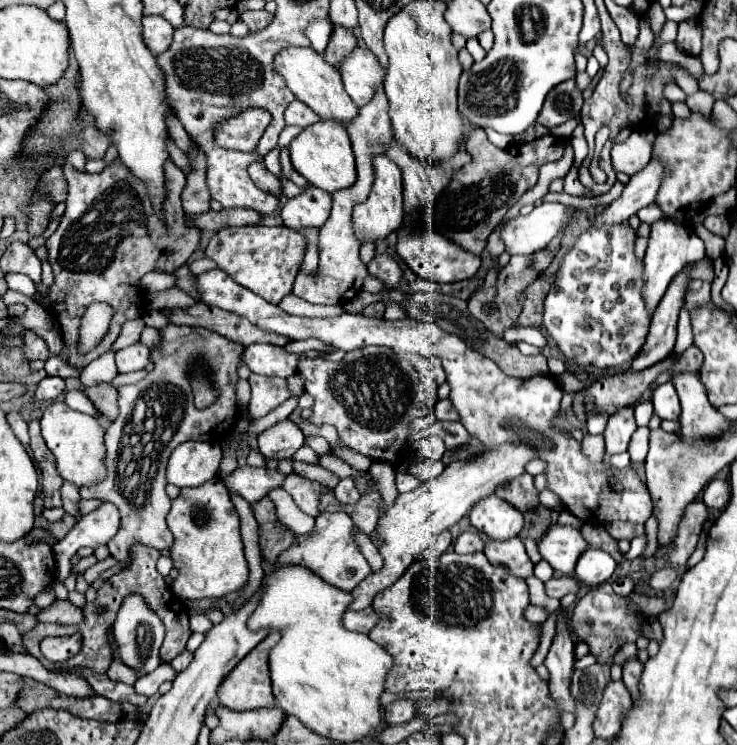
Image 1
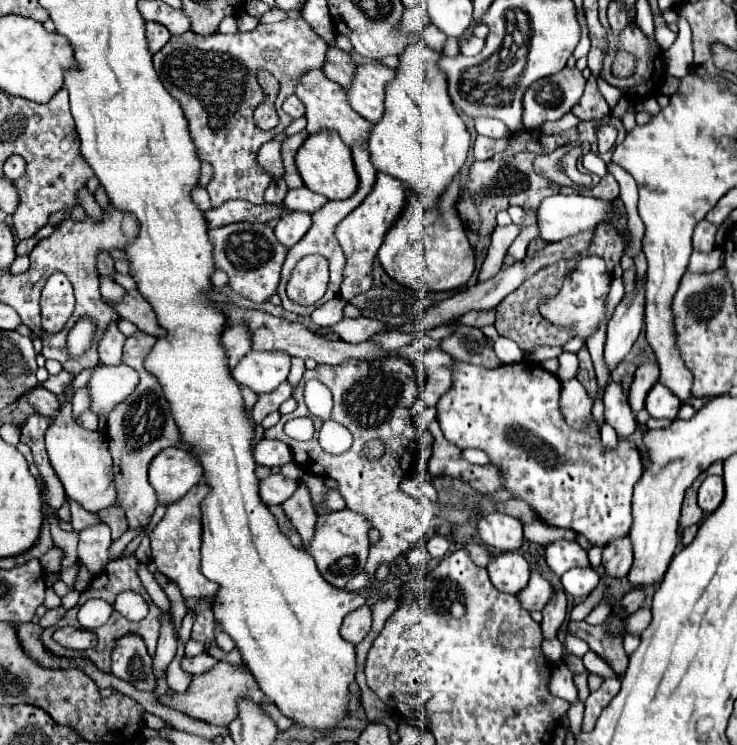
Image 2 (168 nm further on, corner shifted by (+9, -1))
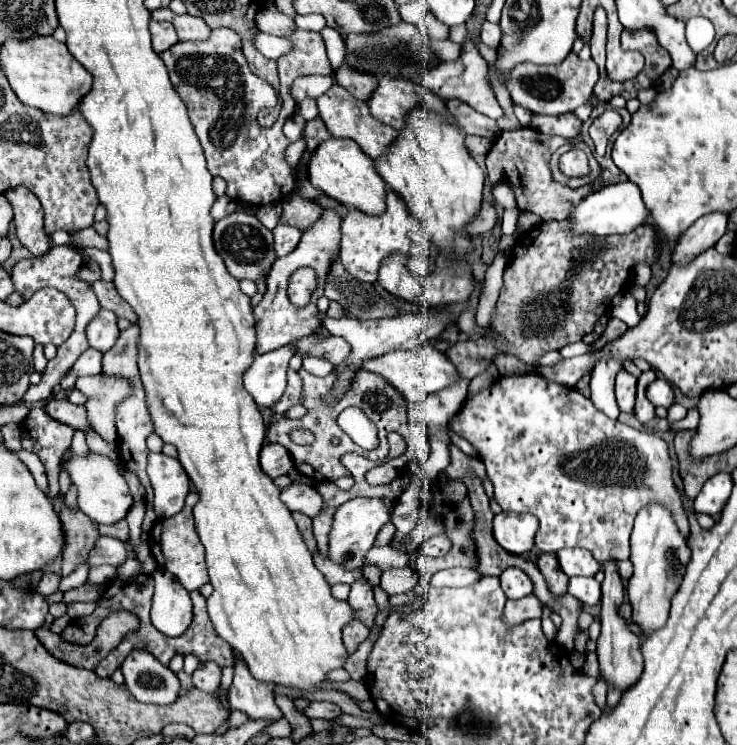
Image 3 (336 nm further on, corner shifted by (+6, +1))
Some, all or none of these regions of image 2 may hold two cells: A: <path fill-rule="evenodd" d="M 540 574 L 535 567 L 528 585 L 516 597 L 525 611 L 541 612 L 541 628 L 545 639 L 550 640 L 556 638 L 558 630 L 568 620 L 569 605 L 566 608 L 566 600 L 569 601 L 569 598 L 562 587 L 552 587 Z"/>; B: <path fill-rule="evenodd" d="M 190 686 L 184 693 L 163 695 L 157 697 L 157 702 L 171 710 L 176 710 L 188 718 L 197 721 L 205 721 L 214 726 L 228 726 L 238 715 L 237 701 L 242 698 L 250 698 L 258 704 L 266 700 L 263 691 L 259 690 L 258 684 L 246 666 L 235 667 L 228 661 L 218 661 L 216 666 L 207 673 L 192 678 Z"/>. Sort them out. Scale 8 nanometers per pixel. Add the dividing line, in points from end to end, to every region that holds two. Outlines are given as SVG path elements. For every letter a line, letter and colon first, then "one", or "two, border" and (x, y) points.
A: two, border (553, 587), (552, 596), (541, 609), (541, 612)
B: one

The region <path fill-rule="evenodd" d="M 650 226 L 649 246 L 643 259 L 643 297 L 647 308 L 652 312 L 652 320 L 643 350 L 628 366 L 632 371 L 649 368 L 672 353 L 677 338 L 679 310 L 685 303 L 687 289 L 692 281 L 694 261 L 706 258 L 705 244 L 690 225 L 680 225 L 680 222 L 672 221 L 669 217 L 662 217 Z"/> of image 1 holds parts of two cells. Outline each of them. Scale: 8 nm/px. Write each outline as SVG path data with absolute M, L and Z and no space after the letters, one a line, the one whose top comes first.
M662 217L650 224L649 246L643 259L644 263L644 290L643 297L646 306L654 313L661 298L675 275L690 262L704 260L706 248L703 240L696 236L690 225L680 225L680 222L672 221L669 217Z
M694 262L688 263L672 278L667 291L661 298L657 309L652 313L652 320L643 350L633 359L628 368L632 371L643 369L668 358L674 349L677 338L679 310L685 303L687 289L692 281Z

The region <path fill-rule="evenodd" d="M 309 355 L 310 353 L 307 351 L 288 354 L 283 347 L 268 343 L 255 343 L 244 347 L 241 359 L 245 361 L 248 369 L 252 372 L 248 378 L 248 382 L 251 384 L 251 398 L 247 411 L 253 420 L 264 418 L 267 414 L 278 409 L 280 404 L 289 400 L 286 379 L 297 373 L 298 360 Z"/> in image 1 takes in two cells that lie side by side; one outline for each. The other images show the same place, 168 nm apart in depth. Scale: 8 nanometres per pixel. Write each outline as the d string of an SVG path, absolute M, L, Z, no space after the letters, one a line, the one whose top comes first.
M255 343L244 347L241 359L254 374L287 379L297 373L298 360L309 355L307 351L288 354L283 347L268 343Z
M251 373L248 379L251 384L251 398L247 411L253 420L264 418L278 409L280 404L289 400L286 379L260 376L254 373Z

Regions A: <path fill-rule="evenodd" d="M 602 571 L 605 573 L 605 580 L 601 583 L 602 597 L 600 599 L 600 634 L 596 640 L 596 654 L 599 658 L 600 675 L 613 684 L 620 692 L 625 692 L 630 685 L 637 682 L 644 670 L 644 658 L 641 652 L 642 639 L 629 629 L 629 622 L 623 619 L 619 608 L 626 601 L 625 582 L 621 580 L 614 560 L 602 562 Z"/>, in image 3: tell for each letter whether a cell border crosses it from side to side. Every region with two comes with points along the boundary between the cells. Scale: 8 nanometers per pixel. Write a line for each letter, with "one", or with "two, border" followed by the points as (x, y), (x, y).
A: one

